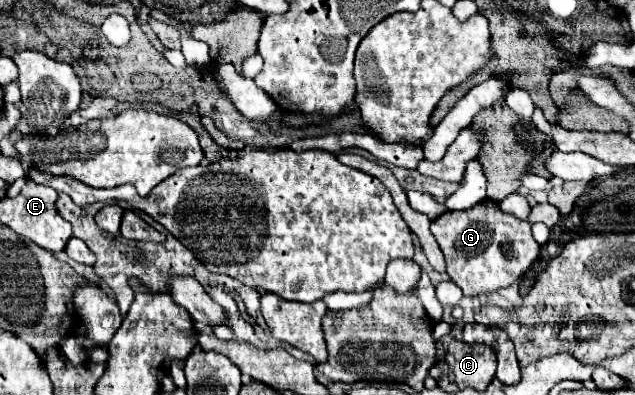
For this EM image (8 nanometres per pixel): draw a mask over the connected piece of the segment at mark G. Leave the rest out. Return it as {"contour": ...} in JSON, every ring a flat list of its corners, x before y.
{"contour":[[490,199,464,211,446,211,432,221,432,235,446,257,446,273,464,295,492,293,510,287,540,255,540,245,532,237,530,223,504,213,498,203]]}

